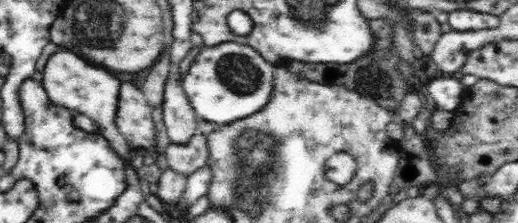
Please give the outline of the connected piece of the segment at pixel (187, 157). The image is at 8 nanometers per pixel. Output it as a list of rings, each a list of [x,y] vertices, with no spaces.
[[[201,132],[195,133],[185,145],[169,142],[163,154],[169,169],[185,177],[208,165],[211,158],[207,137]]]

